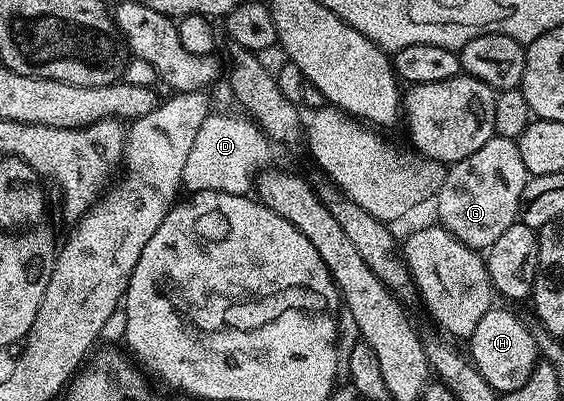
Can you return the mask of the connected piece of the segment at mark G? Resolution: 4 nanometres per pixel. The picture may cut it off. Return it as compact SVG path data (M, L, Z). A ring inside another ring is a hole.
M494 134L475 154L448 165L445 181L435 193L440 227L455 234L468 248L488 250L507 226L518 223L519 198L529 178L523 158L519 158L517 141Z

